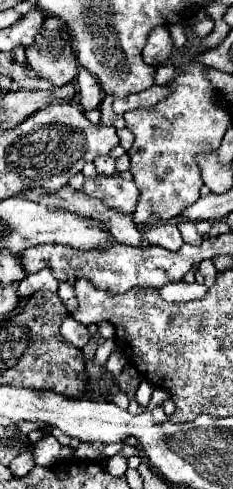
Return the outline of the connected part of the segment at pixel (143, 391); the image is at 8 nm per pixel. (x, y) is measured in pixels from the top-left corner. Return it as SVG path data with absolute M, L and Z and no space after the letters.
M143 380L143 382L139 384L139 388L137 388L137 394L135 394L135 400L139 402L141 408L145 408L145 406L149 404L151 394L153 394L153 386L151 386L147 380Z

